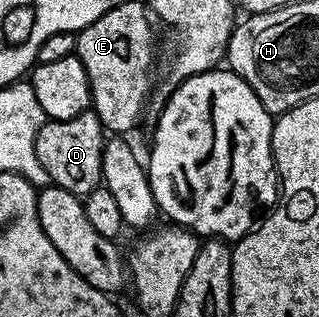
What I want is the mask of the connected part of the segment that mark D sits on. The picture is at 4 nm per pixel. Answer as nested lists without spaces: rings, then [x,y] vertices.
[[[89,109],[80,116],[72,116],[72,120],[47,120],[42,123],[40,132],[36,132],[36,160],[40,160],[40,168],[48,172],[53,185],[64,188],[68,192],[79,196],[91,194],[102,180],[102,144],[104,141],[104,127]]]

